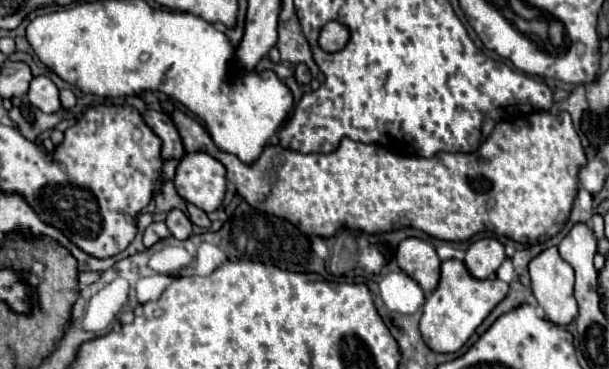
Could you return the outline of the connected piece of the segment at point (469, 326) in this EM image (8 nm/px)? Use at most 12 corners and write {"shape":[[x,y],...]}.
{"shape":[[444,260],[420,332],[434,352],[456,352],[506,296]]}

